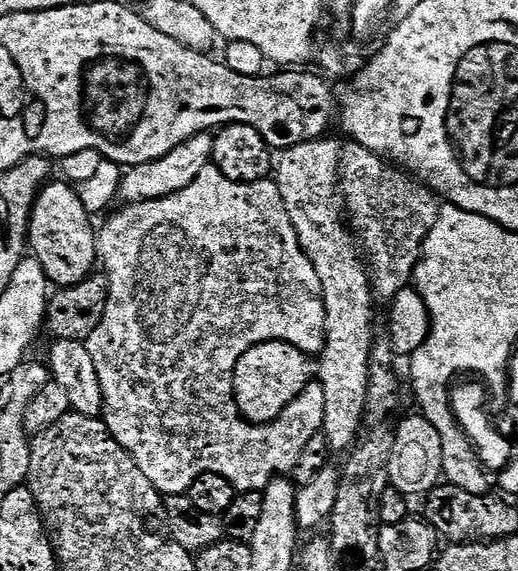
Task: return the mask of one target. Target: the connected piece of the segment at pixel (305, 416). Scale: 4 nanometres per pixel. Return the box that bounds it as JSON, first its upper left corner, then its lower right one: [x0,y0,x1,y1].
[85,166,327,497]

